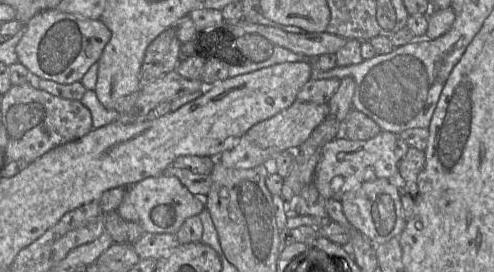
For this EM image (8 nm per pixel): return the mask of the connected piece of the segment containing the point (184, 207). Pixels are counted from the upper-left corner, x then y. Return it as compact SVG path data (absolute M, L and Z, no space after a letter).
M161 174L145 178L126 188L117 212L124 220L139 223L144 233L176 234L187 218L199 216L206 208L204 199L190 193L176 177Z

